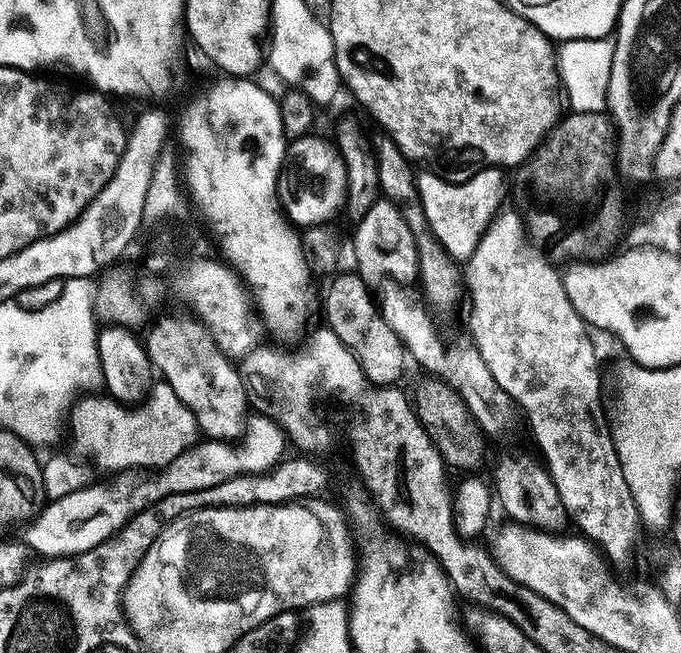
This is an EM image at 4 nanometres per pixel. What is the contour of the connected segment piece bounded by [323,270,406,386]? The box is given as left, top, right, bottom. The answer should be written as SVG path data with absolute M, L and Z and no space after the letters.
M341 271L333 275L328 284L328 289L324 292L324 320L323 323L354 354L358 366L362 366L362 374L372 384L383 384L392 386L397 383L396 379L404 372L404 360L406 353L404 344L394 334L394 330L384 319L378 304L372 301L369 287L356 275L355 271Z

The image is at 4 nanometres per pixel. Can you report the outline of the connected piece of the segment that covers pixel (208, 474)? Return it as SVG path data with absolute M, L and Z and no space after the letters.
M249 415L244 434L235 447L226 442L205 439L187 448L165 468L125 470L117 473L110 482L94 482L72 494L49 501L25 527L24 542L35 555L42 554L41 557L45 559L60 559L85 553L108 540L142 509L170 494L210 489L211 486L235 476L268 474L285 455L284 444L286 448L284 431L271 416Z

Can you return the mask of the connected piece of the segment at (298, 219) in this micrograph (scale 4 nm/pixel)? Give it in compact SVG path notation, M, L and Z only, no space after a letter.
M316 134L300 136L289 143L278 195L281 207L293 225L307 228L329 223L332 216L345 207L347 188L345 162L333 143L327 143Z

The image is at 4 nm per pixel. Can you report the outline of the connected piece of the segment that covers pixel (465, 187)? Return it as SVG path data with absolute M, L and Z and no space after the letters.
M491 166L477 167L471 173L473 176L461 184L443 180L432 172L435 171L424 170L416 177L416 189L422 202L422 210L426 214L428 229L446 250L446 254L450 254L457 262L466 262L470 254L474 254L478 242L484 236L484 231L492 224L492 219L501 211L505 169Z

